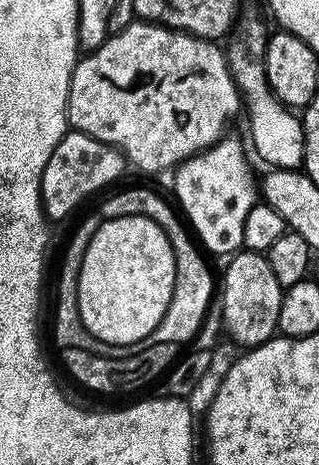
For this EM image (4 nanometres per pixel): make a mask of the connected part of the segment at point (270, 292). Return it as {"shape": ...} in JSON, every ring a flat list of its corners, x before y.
{"shape":[[240,250,226,260,227,268,221,275,221,295,223,291,223,323,231,334,235,343,240,343,243,349,260,347,265,341,269,341,278,332,279,318,281,317,281,301,284,288,277,281,273,268,269,265,266,254,257,251]]}

